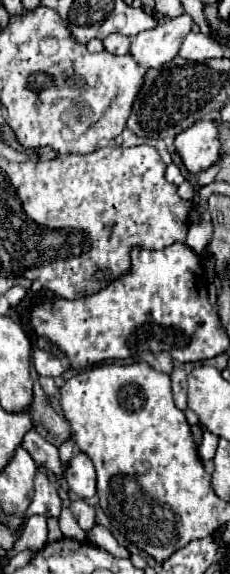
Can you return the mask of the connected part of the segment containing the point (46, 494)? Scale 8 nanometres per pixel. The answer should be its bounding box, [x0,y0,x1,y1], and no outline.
[27,472,61,518]

